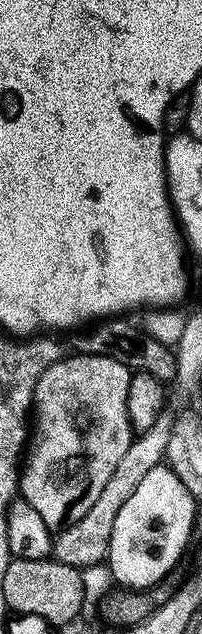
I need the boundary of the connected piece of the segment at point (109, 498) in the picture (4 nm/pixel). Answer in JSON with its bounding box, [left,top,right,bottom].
[53,413,173,569]

